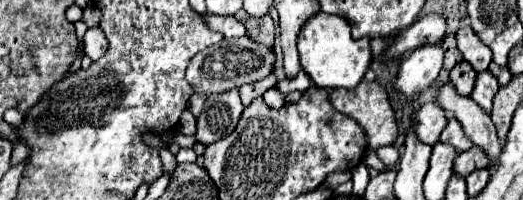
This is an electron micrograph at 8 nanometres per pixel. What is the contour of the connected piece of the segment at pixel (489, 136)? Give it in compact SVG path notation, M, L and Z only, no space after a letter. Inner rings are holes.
M445 83L439 89L437 101L443 109L449 109L449 113L461 123L465 135L473 141L473 145L477 145L495 165L499 161L503 145L497 137L491 117L471 97L461 97L451 83Z

